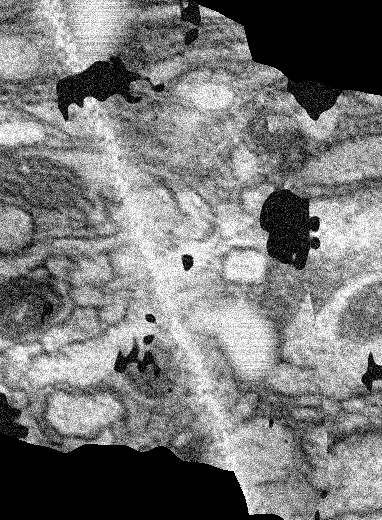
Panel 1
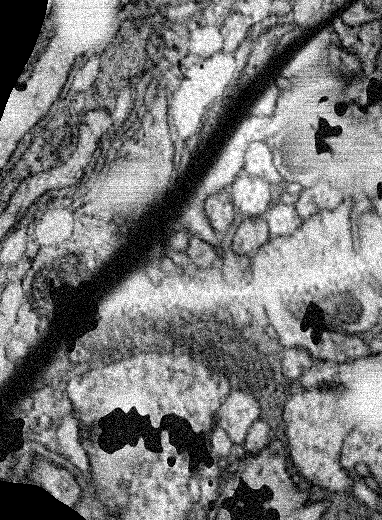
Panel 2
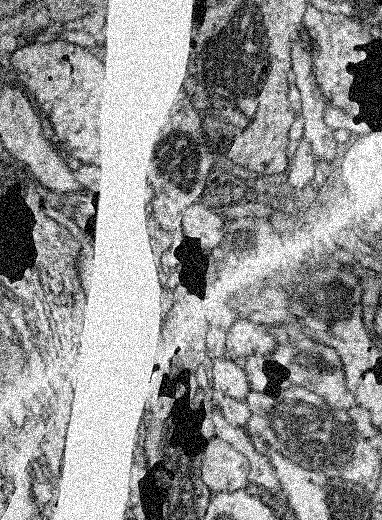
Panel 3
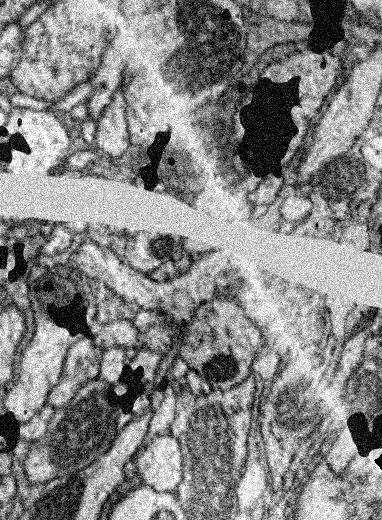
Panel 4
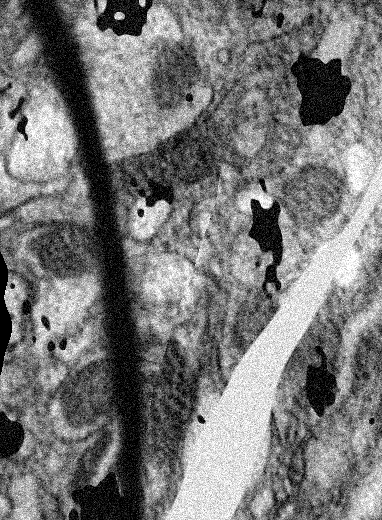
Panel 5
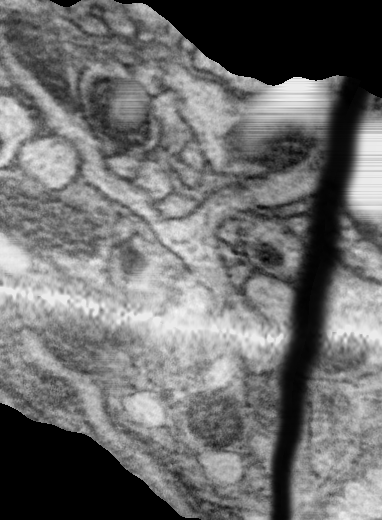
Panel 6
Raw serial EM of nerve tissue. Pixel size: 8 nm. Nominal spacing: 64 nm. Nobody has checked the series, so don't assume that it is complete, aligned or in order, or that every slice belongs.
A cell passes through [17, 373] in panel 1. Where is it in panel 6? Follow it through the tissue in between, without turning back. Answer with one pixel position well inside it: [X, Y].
[149, 74]

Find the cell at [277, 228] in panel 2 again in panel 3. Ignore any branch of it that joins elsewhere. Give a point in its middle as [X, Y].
[247, 337]

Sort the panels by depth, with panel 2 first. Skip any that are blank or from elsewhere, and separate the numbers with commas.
2, 5, 6, 1, 4, 3

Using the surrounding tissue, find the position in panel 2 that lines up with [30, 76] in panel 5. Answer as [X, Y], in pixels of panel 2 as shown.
[330, 477]

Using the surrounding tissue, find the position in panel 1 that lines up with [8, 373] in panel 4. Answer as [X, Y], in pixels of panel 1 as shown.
[60, 394]

